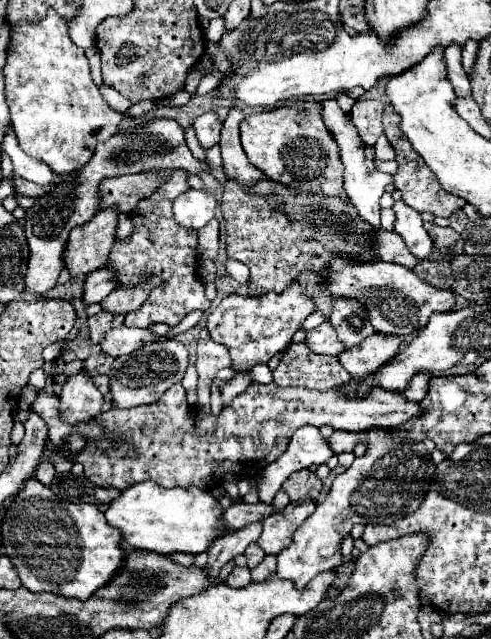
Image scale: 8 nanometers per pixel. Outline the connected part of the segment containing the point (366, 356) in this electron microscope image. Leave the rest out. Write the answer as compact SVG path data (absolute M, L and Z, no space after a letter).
M373 333L371 337L365 337L359 345L343 351L339 355L339 361L353 379L361 379L361 375L369 375L369 371L375 371L377 367L381 367L381 363L393 359L393 355L397 355L399 351L399 345L401 337Z

